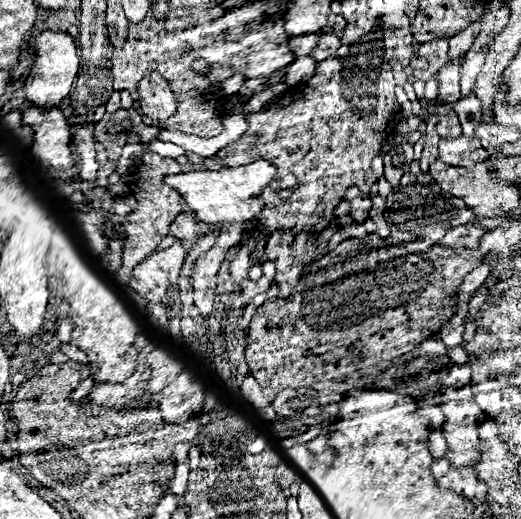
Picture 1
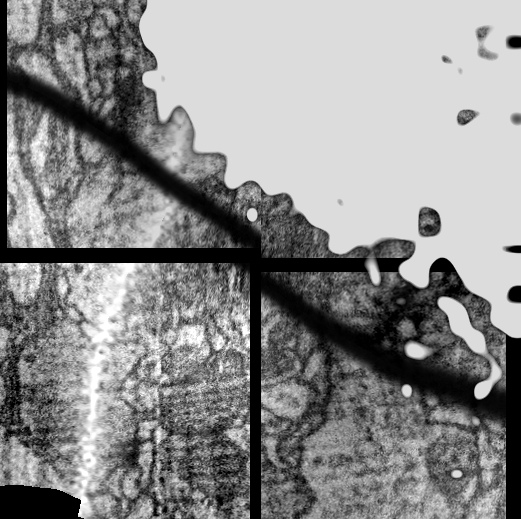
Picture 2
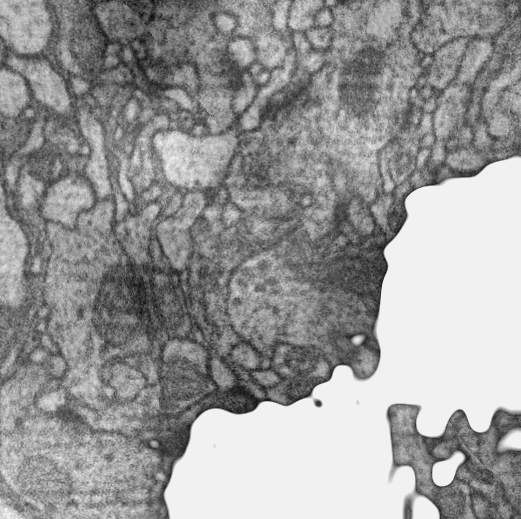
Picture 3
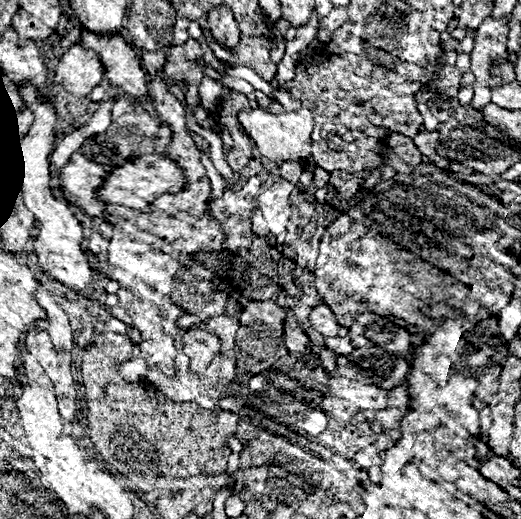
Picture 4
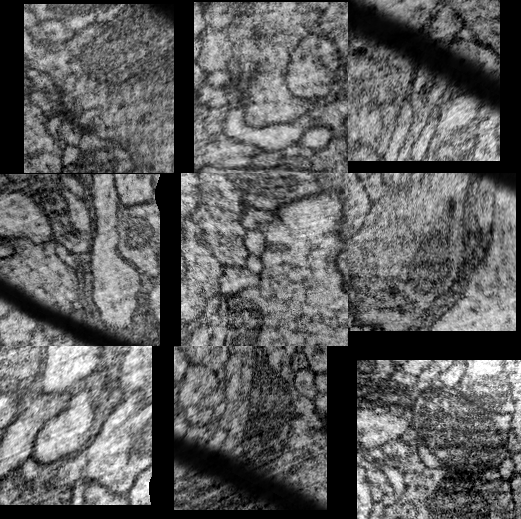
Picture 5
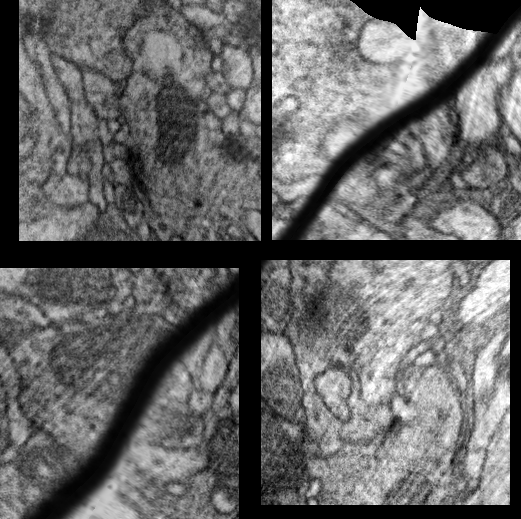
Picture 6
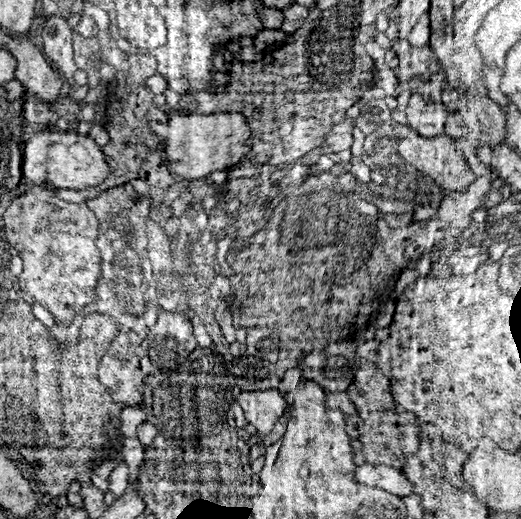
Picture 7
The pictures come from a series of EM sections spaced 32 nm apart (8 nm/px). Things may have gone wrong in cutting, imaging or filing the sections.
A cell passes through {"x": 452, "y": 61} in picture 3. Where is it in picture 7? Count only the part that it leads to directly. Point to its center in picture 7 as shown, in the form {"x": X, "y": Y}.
{"x": 404, "y": 16}

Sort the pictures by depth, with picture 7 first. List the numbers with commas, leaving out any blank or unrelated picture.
7, 2, 5, 1, 6, 4, 3

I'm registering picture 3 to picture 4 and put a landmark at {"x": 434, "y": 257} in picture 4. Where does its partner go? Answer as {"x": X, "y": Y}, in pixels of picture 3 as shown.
{"x": 347, "y": 297}

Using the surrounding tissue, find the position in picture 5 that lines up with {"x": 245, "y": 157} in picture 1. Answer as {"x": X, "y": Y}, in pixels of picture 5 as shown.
{"x": 226, "y": 160}

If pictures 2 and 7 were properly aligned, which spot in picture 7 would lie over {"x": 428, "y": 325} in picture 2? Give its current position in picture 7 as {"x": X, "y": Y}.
{"x": 404, "y": 309}

